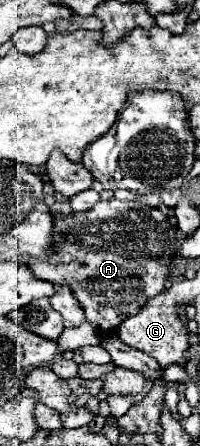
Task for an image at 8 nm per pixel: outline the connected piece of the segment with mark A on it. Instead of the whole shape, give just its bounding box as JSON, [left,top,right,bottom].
[30,198,178,333]

